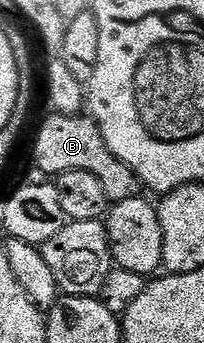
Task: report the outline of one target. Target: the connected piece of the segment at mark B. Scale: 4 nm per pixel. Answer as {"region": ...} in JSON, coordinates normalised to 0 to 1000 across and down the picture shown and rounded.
{"region":[[[417,332],[230,335],[167,405],[167,475],[225,507],[211,513],[279,516],[353,493],[412,493],[412,504],[451,504],[451,516],[475,516],[490,539],[510,539],[510,563],[544,595],[672,580],[701,566],[686,516],[667,516],[667,504],[647,504],[647,493],[627,493],[627,481],[564,458],[529,423],[510,423],[510,399],[456,347]]]}

